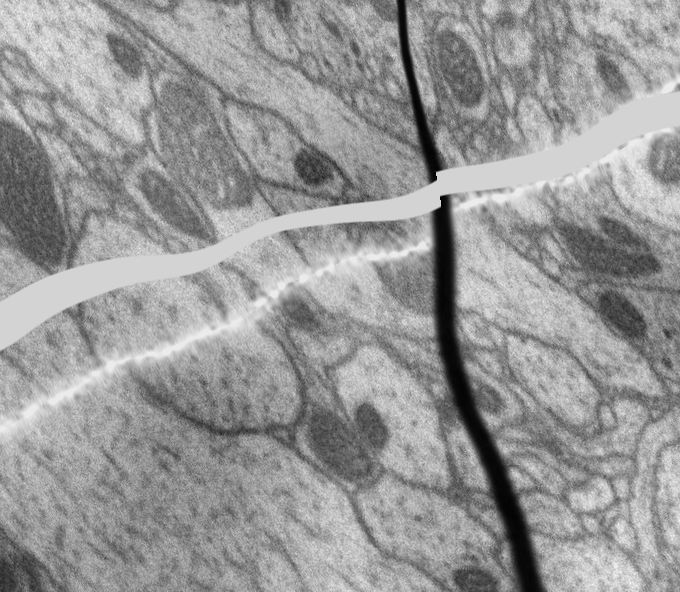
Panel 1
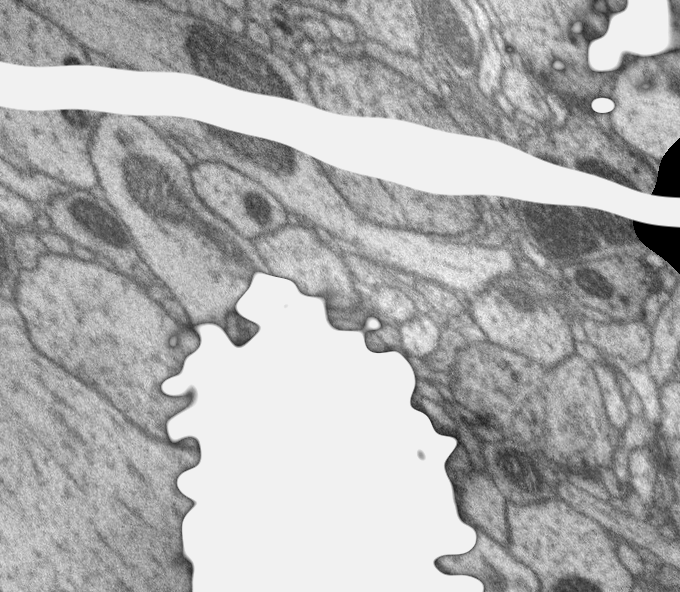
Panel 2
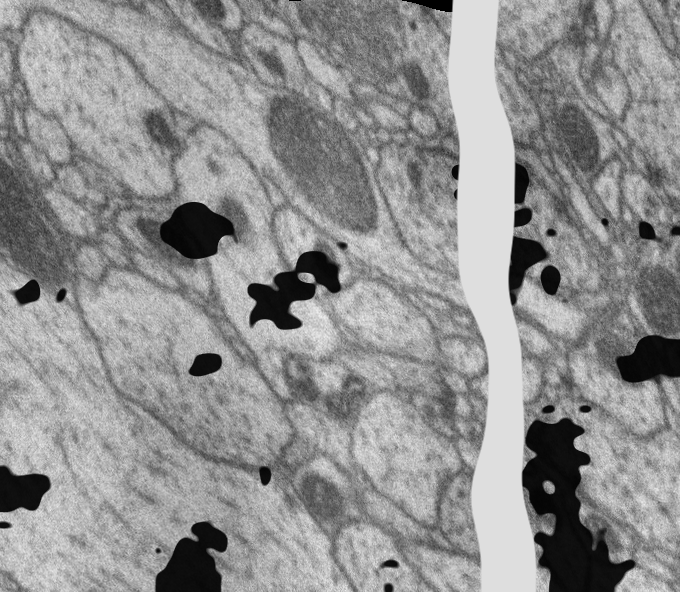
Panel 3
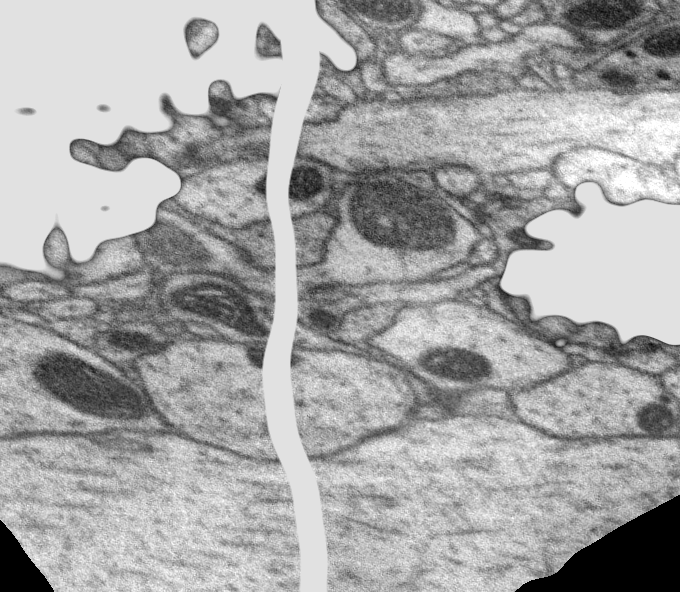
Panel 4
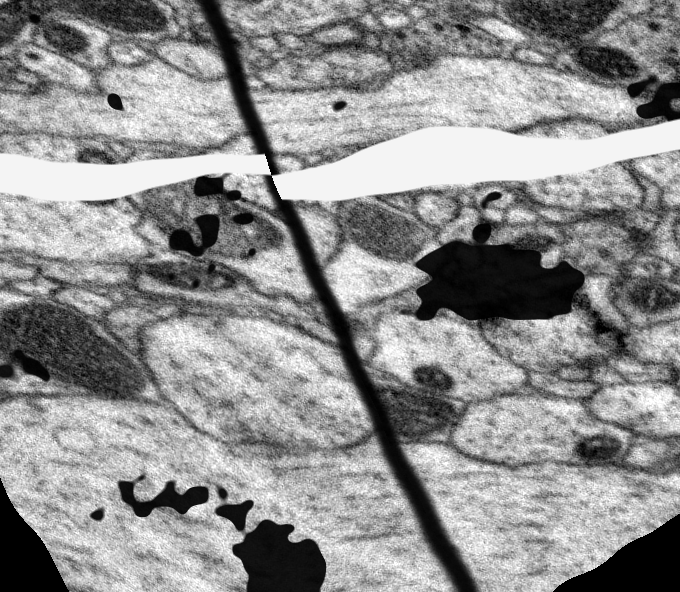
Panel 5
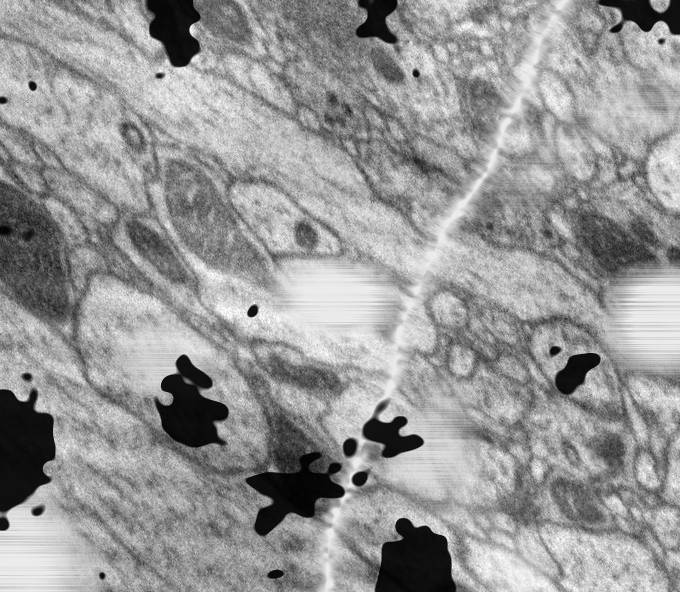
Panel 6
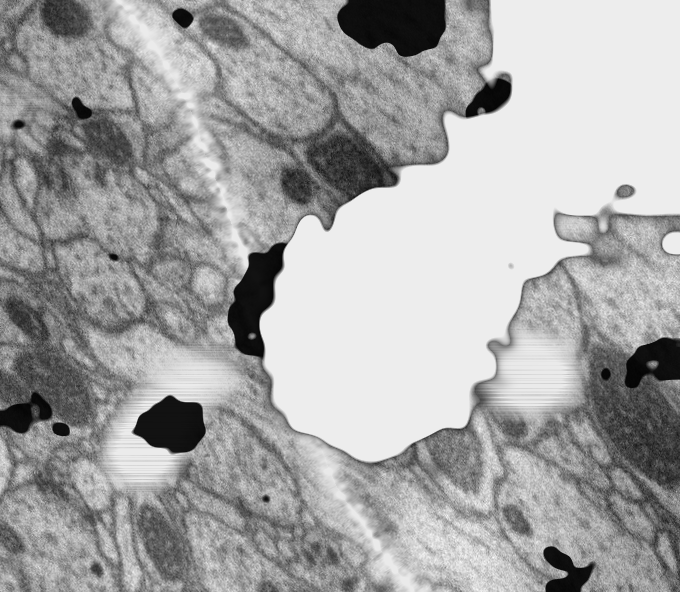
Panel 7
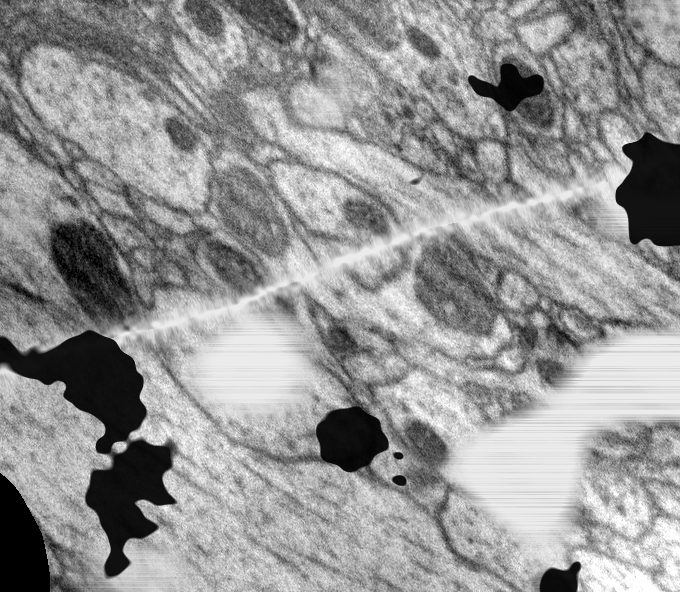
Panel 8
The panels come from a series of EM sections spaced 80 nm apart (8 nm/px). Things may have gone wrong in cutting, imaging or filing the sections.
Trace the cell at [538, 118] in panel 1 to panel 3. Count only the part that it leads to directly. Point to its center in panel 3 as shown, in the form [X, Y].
[637, 194]

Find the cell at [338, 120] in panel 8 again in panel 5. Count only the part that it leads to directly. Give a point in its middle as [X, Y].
[203, 59]

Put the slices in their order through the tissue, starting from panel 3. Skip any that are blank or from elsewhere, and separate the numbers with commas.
3, 2, 7, 6, 5, 1, 8, 4

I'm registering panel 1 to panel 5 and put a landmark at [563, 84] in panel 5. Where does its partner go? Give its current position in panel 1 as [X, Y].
[573, 316]

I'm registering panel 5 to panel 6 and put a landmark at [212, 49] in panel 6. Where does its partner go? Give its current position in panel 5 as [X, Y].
[130, 42]

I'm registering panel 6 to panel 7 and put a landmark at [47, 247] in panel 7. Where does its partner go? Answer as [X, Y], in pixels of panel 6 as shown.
[629, 394]

